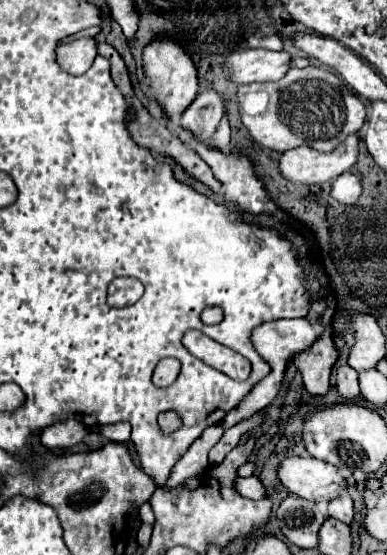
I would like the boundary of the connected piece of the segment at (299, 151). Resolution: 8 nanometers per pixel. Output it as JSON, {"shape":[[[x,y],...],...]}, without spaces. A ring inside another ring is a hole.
{"shape":[[[349,135],[343,143],[339,143],[339,147],[335,147],[329,153],[315,151],[313,147],[295,147],[291,151],[285,151],[281,155],[279,169],[289,181],[295,181],[295,183],[307,183],[307,185],[311,185],[311,183],[327,183],[327,181],[337,179],[341,173],[349,171],[357,163],[357,153],[359,153],[357,135]]]}

